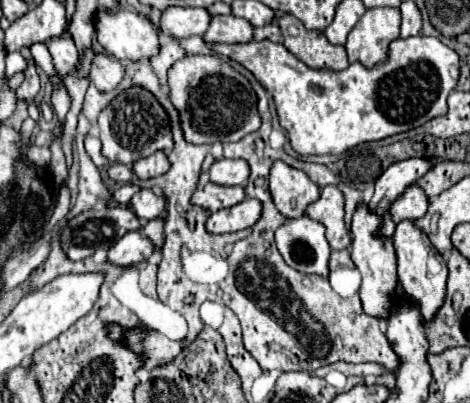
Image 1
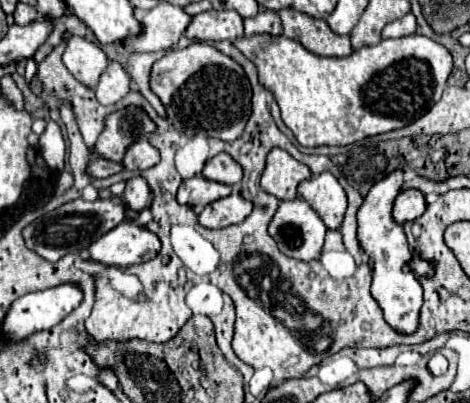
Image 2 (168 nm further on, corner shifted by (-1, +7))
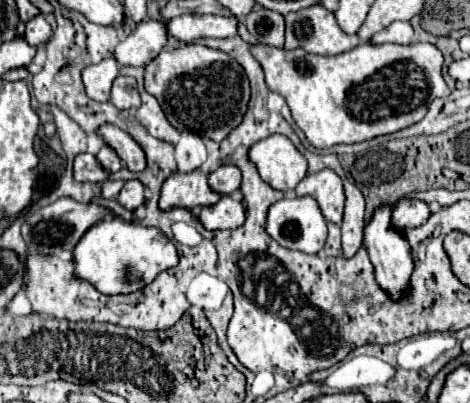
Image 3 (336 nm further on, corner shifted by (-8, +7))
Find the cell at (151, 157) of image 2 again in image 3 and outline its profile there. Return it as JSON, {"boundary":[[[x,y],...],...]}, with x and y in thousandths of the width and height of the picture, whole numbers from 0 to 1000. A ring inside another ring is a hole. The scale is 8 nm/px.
{"boundary":[[[221,305],[209,315],[213,340],[221,345],[226,360],[234,360],[247,385],[255,390],[255,400],[277,419],[277,424],[306,424],[311,414],[311,390],[306,375],[298,370],[298,360],[260,320],[251,320],[247,310]]]}

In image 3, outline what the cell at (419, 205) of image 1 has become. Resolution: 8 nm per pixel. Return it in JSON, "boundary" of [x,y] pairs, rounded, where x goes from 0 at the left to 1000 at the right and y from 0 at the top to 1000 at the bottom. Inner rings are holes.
{"boundary":[[[851,494],[834,519],[834,558],[843,573],[894,563],[902,548],[911,548],[911,538],[915,538],[911,509],[889,494]]]}

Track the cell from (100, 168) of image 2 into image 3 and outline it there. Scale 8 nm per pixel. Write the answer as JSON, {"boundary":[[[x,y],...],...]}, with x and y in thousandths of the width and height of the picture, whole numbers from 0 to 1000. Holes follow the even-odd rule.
{"boundary":[[[166,380],[157,390],[157,444],[170,454],[217,454],[226,444],[226,424],[209,409],[204,390],[191,380]]]}

